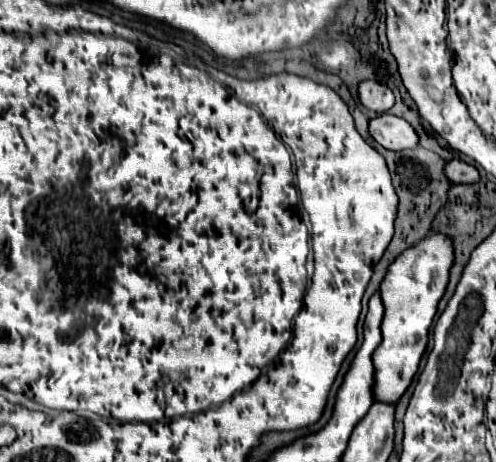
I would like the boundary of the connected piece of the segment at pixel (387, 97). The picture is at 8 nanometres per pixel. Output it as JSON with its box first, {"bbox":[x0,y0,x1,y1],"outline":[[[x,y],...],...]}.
{"bbox":[358,80,394,112],"outline":[[[364,80],[358,84],[358,98],[362,106],[366,106],[372,112],[388,112],[394,104],[394,94],[390,88],[376,80]]]}

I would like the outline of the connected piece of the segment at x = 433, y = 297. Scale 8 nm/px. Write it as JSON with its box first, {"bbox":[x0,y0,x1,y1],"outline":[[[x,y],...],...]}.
{"bbox":[372,234,454,404],"outline":[[[444,234],[426,236],[420,244],[404,250],[388,268],[388,274],[380,286],[380,298],[384,304],[382,344],[372,354],[374,362],[374,402],[396,404],[410,386],[420,358],[428,344],[428,328],[436,314],[436,306],[446,290],[450,266],[454,262],[452,240]]]}

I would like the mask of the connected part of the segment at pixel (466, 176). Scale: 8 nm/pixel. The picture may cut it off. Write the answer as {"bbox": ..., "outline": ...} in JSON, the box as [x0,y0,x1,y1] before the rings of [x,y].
{"bbox":[446,158,480,184],"outline":[[[458,158],[446,162],[446,178],[454,184],[472,184],[472,182],[480,180],[478,170]]]}

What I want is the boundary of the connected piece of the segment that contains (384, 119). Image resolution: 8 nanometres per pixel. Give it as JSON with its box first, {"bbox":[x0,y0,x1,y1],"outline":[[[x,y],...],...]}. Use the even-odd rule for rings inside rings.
{"bbox":[368,114,418,150],"outline":[[[380,114],[370,120],[368,124],[370,136],[388,150],[406,150],[418,146],[418,136],[414,128],[398,116],[392,114]]]}

